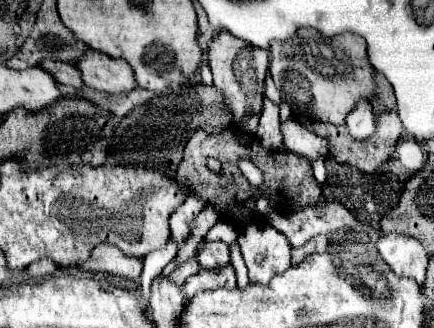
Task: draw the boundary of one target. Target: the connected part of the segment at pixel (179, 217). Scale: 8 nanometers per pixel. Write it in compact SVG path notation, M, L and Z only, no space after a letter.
M187 198L173 214L171 214L171 232L173 232L173 242L177 248L185 244L185 238L189 234L189 226L195 220L195 216L204 209L204 202L199 198Z

